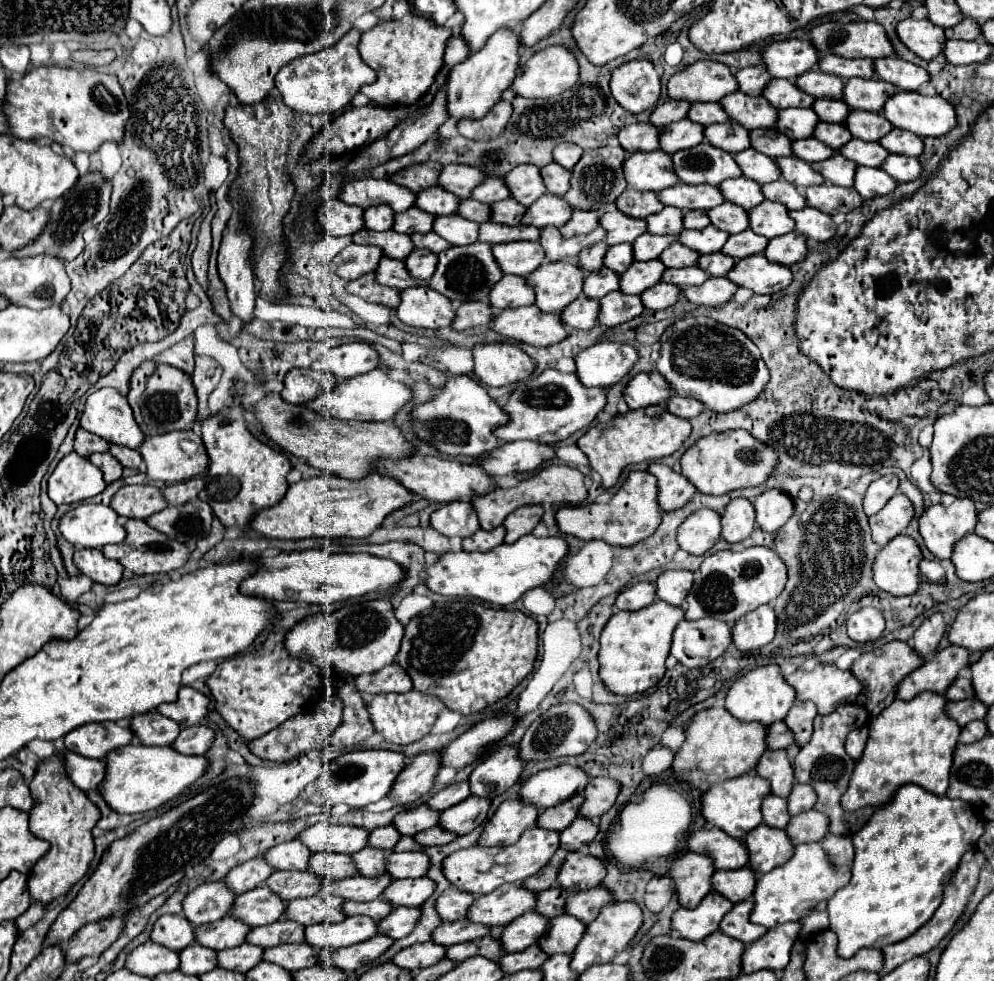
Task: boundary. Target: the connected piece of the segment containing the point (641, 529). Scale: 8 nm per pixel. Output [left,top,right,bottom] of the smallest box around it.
[556,471,662,545]

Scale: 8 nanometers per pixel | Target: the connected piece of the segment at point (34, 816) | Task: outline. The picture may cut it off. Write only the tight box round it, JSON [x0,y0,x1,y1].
[28,755,100,905]

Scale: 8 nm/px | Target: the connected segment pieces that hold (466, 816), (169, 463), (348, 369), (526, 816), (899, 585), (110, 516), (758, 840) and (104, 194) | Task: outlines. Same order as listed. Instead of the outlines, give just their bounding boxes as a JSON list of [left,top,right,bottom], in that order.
[[440,795,490,835],[138,431,208,483],[310,341,380,379],[478,797,538,845],[874,535,922,595],[60,503,126,549],[744,825,794,875],[16,171,112,259]]

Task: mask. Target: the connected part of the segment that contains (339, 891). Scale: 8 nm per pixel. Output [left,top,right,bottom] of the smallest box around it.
[322,873,392,901]

